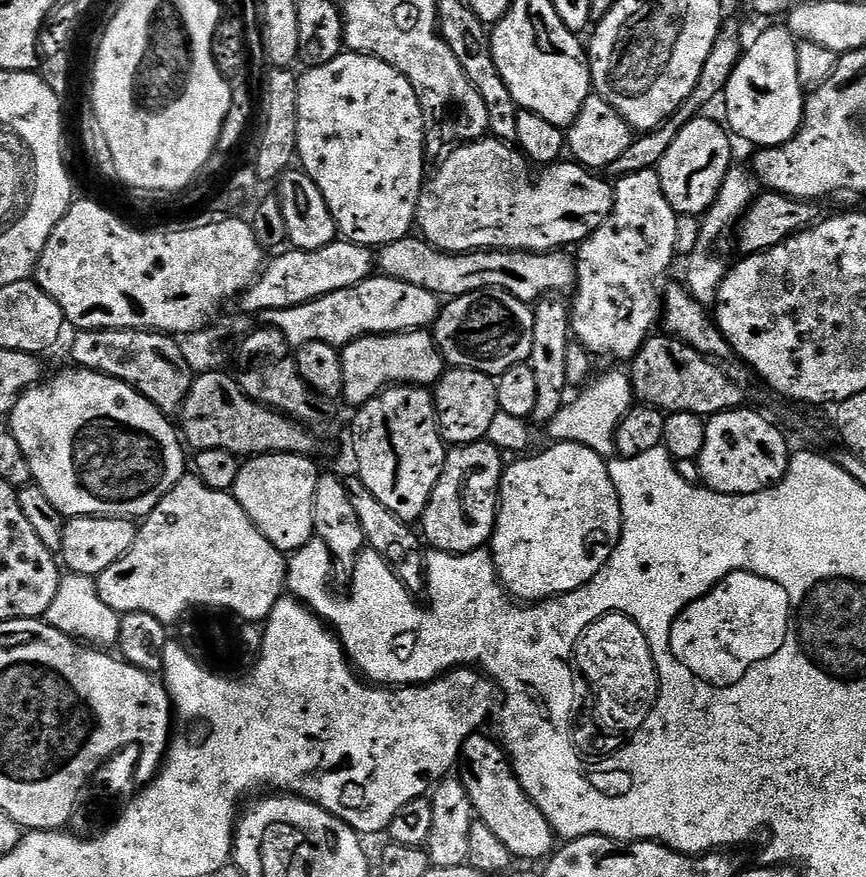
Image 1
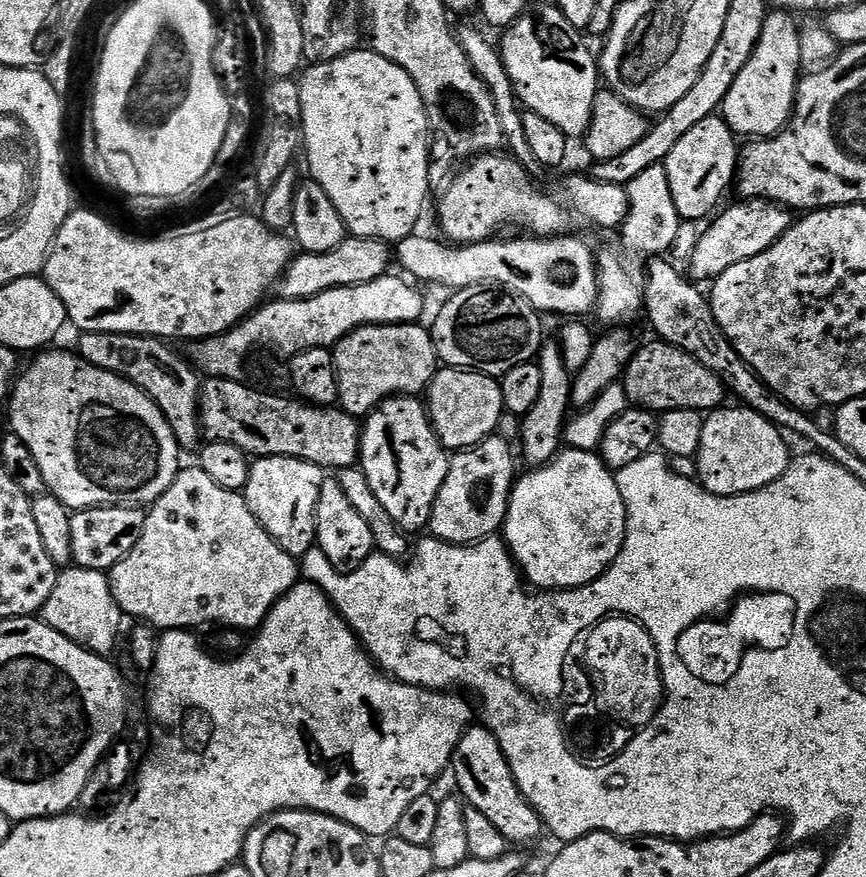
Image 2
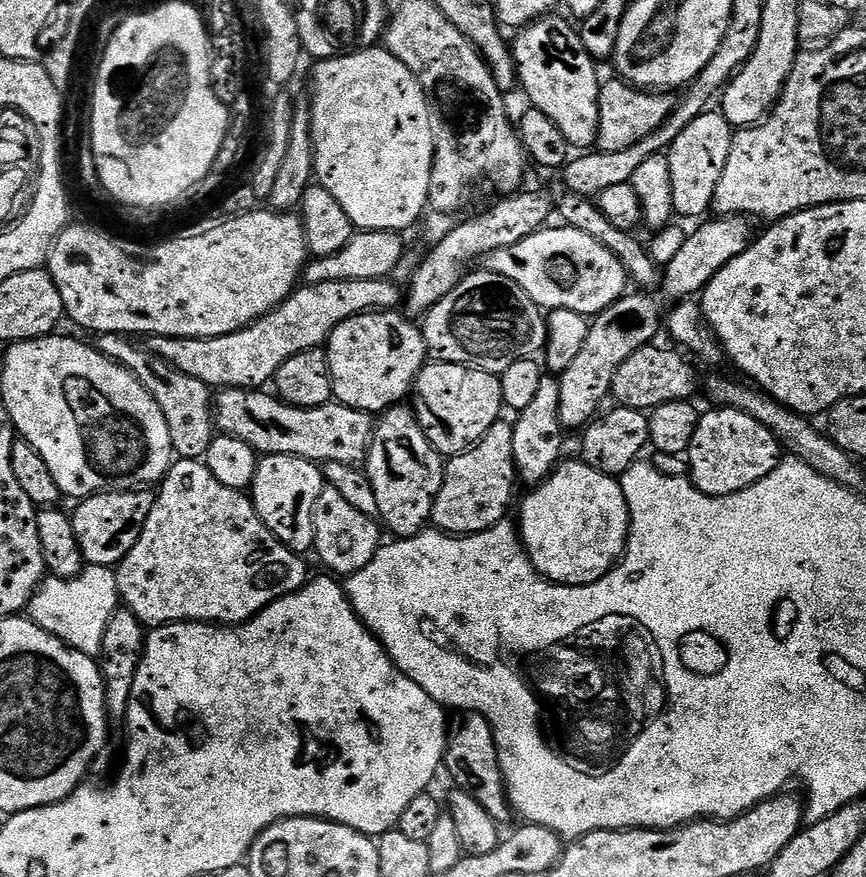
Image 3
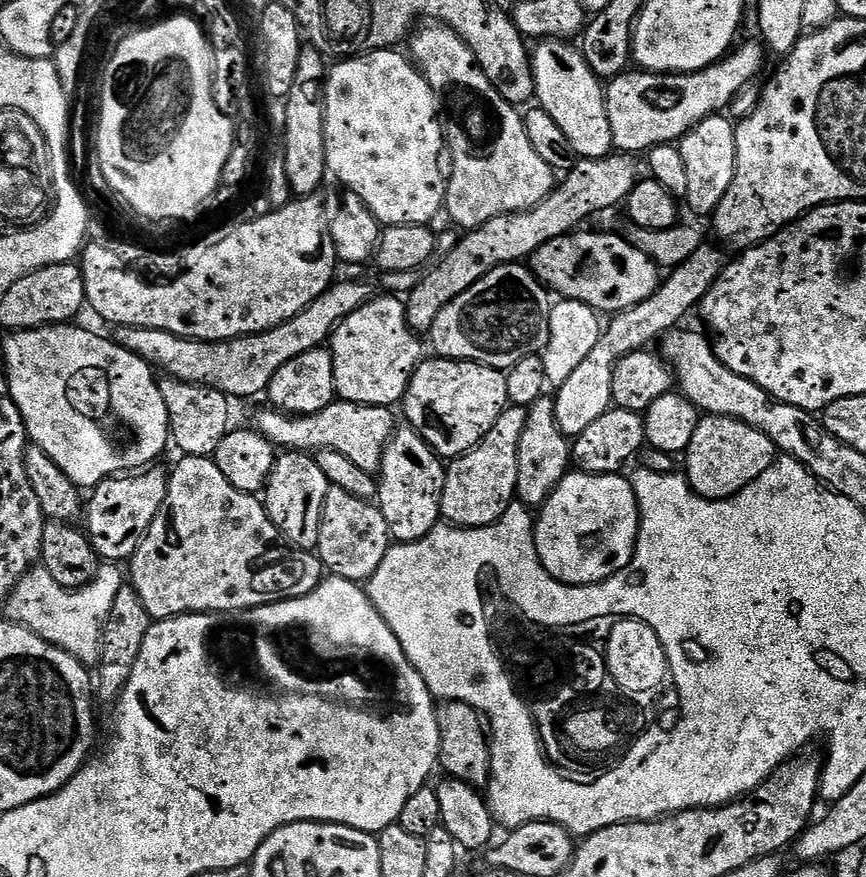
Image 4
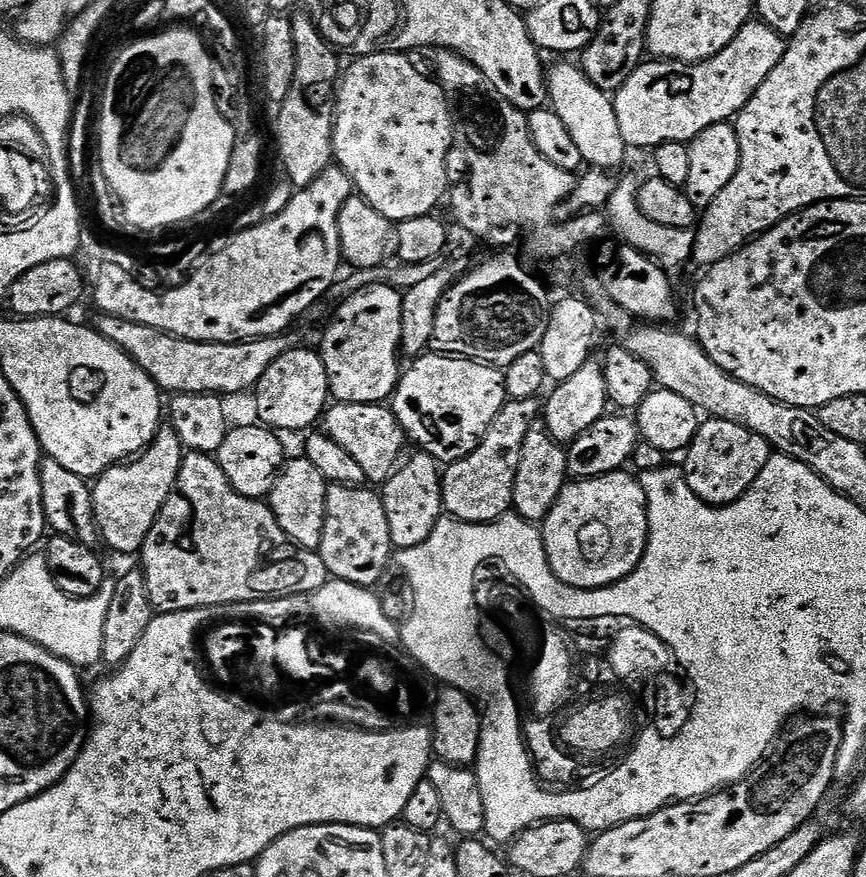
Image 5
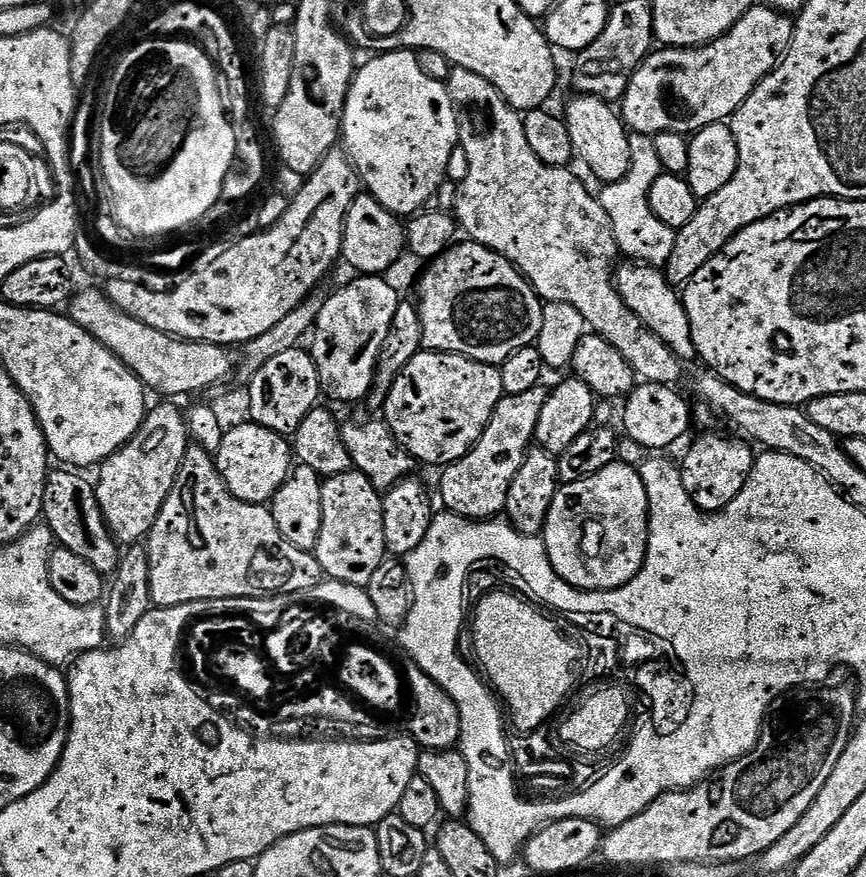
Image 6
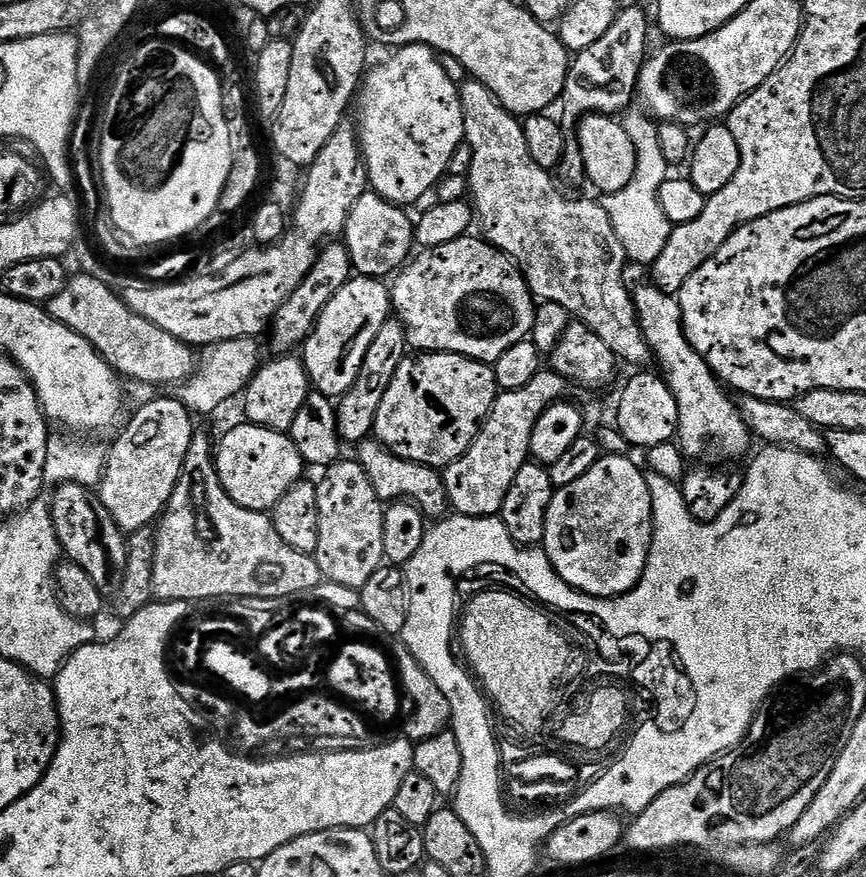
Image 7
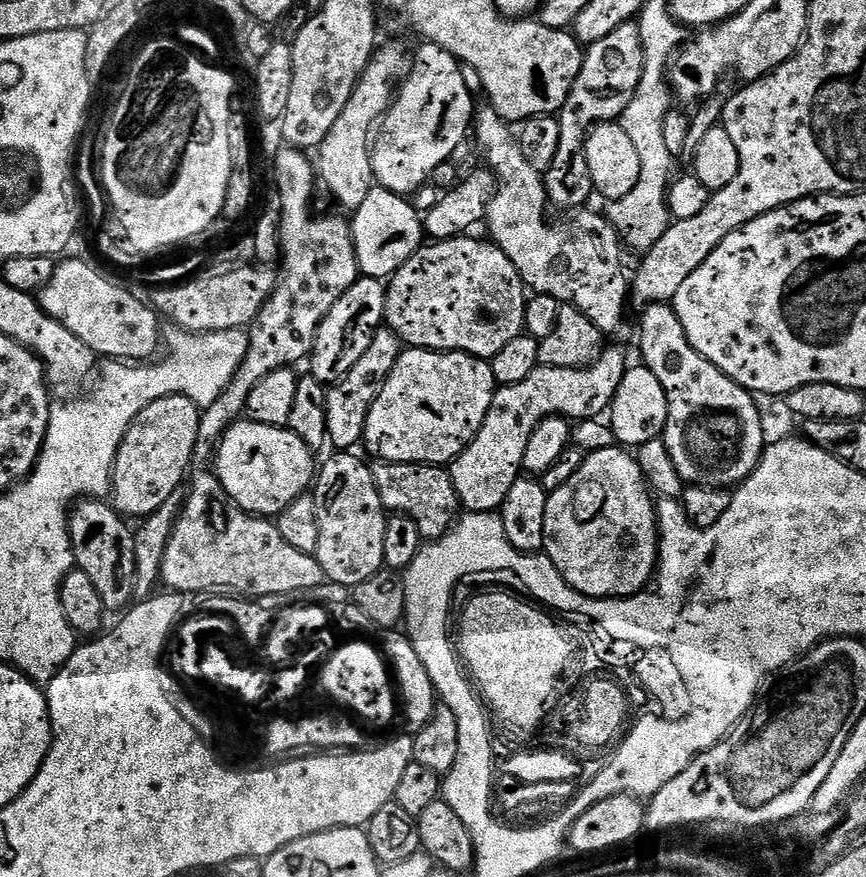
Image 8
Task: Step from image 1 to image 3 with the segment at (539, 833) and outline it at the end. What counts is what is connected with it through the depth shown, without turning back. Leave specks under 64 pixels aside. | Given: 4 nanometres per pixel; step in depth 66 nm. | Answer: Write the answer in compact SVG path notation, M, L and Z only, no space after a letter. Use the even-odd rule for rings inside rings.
M468 714L468 717L460 724L460 729L451 733L448 741L448 750L444 753L443 767L448 768L448 772L452 775L452 780L456 783L455 787L461 792L469 792L480 805L486 810L486 814L490 814L490 818L494 818L496 823L504 826L507 825L508 819L513 819L514 813L512 805L508 802L508 793L504 786L504 774L502 766L498 760L498 746L494 738L494 730L490 726L490 722L486 722L486 718L479 714Z

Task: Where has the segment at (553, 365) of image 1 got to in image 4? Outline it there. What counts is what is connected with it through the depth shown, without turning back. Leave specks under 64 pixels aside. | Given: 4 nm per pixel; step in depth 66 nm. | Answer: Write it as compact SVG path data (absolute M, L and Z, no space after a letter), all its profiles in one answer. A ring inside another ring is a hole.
M551 395L539 396L533 404L529 404L526 426L522 430L522 438L518 442L518 482L516 483L516 500L525 504L530 510L539 509L554 494L554 490L562 482L562 478L567 476L572 464L572 449L569 437L562 434L562 430L556 421L554 414L555 399Z

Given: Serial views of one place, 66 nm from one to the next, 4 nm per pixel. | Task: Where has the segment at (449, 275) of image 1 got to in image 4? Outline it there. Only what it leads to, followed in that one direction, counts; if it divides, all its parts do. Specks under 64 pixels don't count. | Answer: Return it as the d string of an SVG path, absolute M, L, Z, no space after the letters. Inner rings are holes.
M576 230L567 236L555 236L547 240L530 257L530 272L537 281L540 280L557 297L574 302L589 304L597 314L615 314L625 312L630 306L638 306L638 302L649 300L656 295L657 288L662 283L661 269L642 250L638 250L631 239L611 236L608 232L584 232Z

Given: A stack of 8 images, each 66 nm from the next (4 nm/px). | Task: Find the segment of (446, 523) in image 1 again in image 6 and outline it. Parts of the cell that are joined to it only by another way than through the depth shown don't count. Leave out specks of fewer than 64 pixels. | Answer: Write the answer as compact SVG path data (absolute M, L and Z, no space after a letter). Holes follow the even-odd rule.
M541 386L534 390L526 390L526 394L514 394L505 396L498 402L486 430L478 438L475 446L468 451L460 460L447 465L440 476L440 500L445 504L451 515L470 520L491 520L499 517L506 506L506 494L510 494L510 482L522 462L528 457L536 438L536 427L538 426L538 414L542 414L542 406L546 402L549 389Z

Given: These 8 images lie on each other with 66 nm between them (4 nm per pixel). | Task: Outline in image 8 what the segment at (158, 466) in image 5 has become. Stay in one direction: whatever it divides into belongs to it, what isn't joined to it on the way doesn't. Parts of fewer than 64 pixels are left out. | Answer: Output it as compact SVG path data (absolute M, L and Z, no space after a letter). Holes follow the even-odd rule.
M185 396L150 402L128 428L112 467L111 503L125 518L148 517L185 483L194 464L201 408Z

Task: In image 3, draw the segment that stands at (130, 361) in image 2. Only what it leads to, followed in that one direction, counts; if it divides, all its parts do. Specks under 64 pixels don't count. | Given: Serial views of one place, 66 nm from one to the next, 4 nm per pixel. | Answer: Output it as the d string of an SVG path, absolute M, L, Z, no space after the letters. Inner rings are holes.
M103 333L97 337L96 347L111 360L128 368L146 386L158 402L159 408L170 428L173 453L179 459L203 459L216 437L214 398L212 390L204 382L182 374L171 367L160 355L154 354L147 347L132 344L127 337L119 333Z

